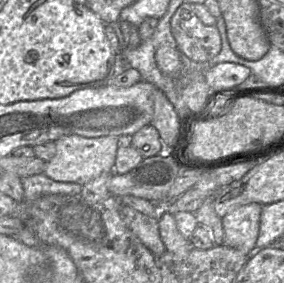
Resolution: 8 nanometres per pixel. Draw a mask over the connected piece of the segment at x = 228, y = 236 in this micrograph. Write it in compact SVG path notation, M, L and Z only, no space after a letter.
M250 203L238 206L228 212L223 218L223 244L239 250L250 256L256 248L260 229L262 206L259 203Z

